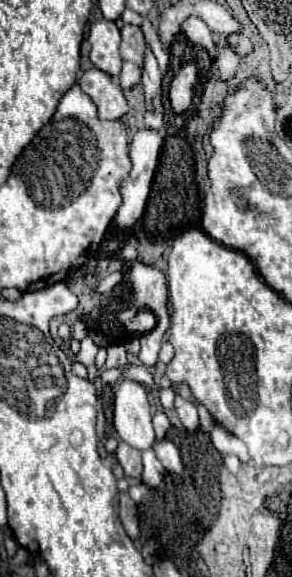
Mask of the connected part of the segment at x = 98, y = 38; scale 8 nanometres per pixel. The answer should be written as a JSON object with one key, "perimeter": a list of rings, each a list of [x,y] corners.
{"perimeter":[[[97,20],[89,30],[91,42],[91,62],[93,66],[107,72],[113,80],[119,78],[121,72],[121,56],[119,56],[119,28],[113,20]]]}

